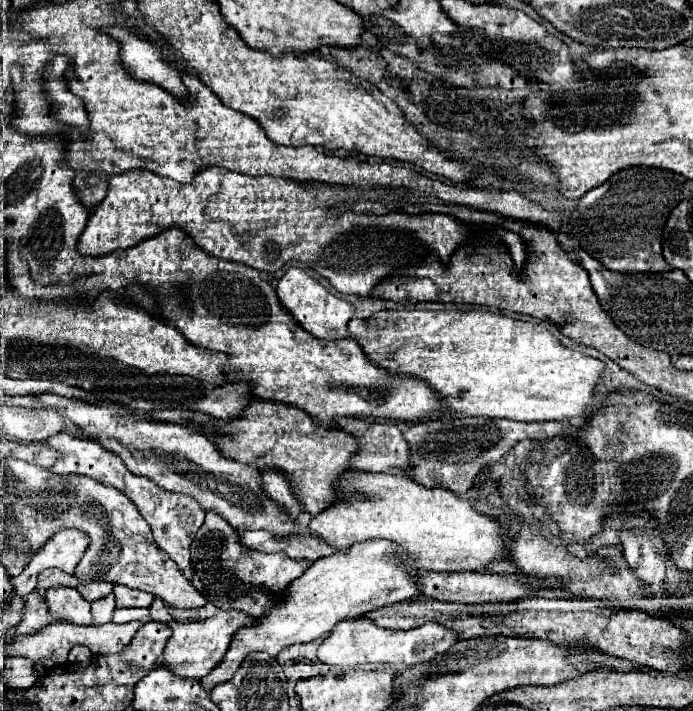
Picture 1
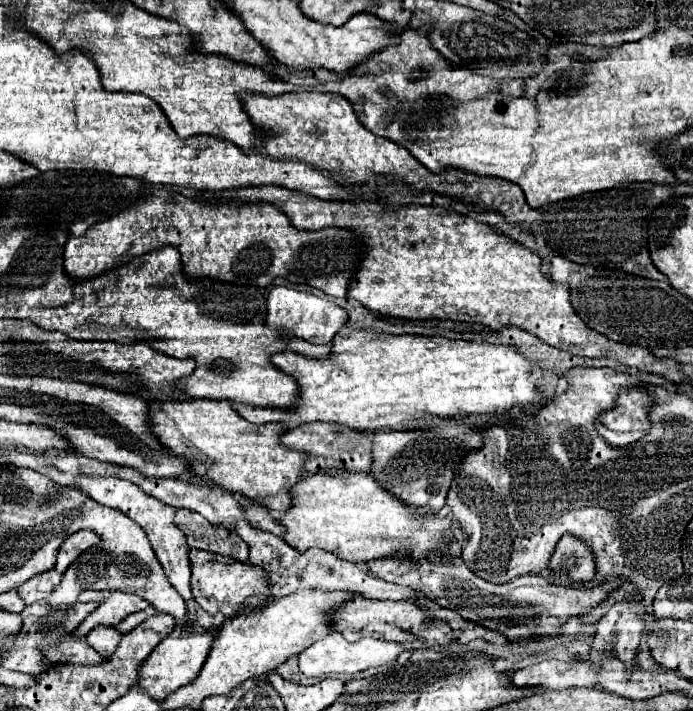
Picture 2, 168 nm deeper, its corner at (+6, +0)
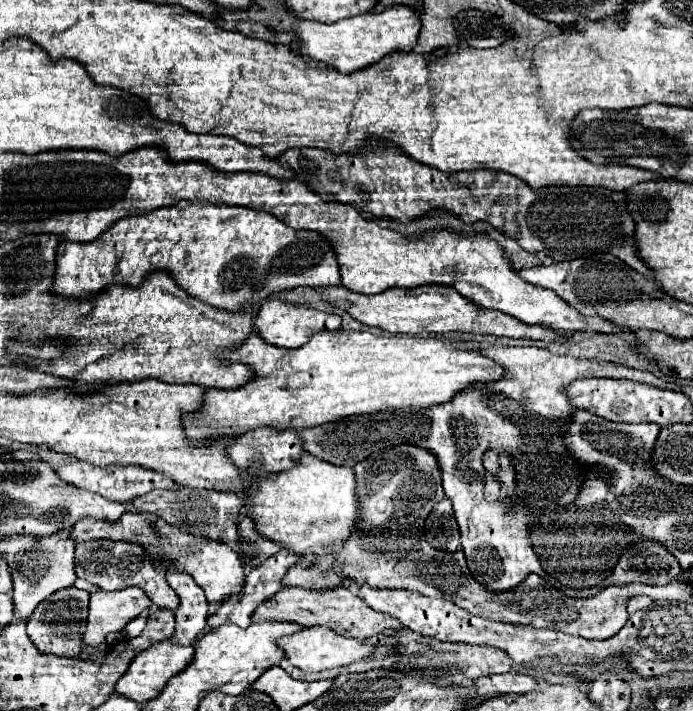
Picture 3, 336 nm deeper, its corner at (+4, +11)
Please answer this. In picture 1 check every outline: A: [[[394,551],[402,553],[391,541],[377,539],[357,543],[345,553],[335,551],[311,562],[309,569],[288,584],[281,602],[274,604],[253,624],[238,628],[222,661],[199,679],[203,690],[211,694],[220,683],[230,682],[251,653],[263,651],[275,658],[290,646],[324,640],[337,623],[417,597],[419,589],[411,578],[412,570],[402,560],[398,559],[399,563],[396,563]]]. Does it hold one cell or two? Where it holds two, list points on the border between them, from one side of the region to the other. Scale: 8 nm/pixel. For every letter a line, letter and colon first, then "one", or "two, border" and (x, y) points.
A: one

